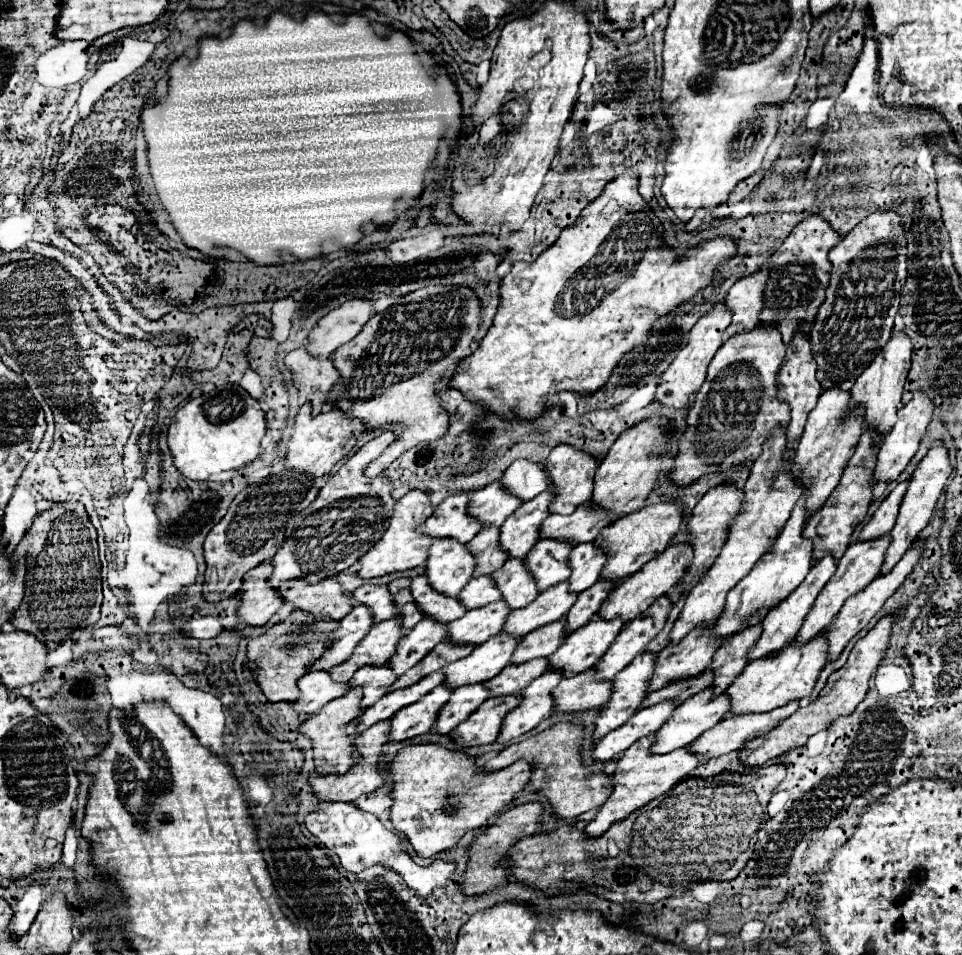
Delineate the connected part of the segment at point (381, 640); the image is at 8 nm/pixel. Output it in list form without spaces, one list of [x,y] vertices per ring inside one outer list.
[[[392,616],[372,628],[368,636],[356,646],[354,654],[336,668],[330,668],[330,674],[336,682],[348,682],[360,666],[366,664],[384,664],[396,652],[398,642],[404,638],[402,628],[404,616]]]

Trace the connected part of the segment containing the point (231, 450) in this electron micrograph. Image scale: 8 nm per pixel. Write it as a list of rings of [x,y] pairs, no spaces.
[[[240,386],[200,394],[178,408],[172,420],[168,446],[174,456],[174,466],[190,480],[208,480],[212,474],[250,464],[258,456],[260,442],[266,434],[264,410]]]

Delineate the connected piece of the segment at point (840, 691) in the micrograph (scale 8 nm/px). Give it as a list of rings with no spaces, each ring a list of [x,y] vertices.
[[[894,614],[890,616],[884,616],[876,622],[876,628],[872,628],[864,638],[860,638],[856,642],[856,646],[852,648],[846,664],[836,670],[826,686],[822,688],[820,696],[810,702],[806,708],[800,708],[798,712],[794,712],[790,718],[786,718],[782,724],[778,724],[774,730],[770,730],[768,734],[764,734],[762,737],[755,738],[745,744],[740,750],[740,760],[745,766],[761,766],[766,764],[768,760],[796,748],[796,746],[802,746],[806,744],[806,740],[816,734],[818,730],[822,730],[826,724],[830,724],[834,718],[838,716],[848,716],[866,696],[868,692],[868,680],[870,676],[876,672],[876,668],[880,666],[886,650],[888,650],[888,642],[890,642],[890,636],[892,636],[892,626],[894,626]]]

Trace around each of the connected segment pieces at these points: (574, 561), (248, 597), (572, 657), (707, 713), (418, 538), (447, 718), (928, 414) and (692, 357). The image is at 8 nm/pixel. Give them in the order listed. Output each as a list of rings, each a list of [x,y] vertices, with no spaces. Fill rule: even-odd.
[[[584,542],[578,544],[570,552],[570,588],[574,592],[582,592],[590,588],[598,578],[600,578],[600,568],[606,564],[606,552],[596,546],[594,542]]]
[[[266,578],[262,580],[248,580],[240,588],[240,622],[246,626],[262,626],[266,624],[284,604],[280,596],[276,596],[276,588],[268,584]]]
[[[600,618],[580,626],[564,640],[560,650],[548,656],[550,668],[560,668],[566,672],[566,676],[572,676],[590,666],[596,666],[622,628],[624,622],[620,618],[614,620]]]
[[[712,686],[704,688],[702,692],[694,694],[692,698],[688,698],[686,702],[680,704],[680,708],[676,708],[676,712],[666,720],[666,724],[658,730],[656,734],[656,742],[652,746],[652,752],[656,754],[664,754],[664,752],[672,752],[676,748],[682,748],[682,746],[688,746],[692,744],[702,732],[706,732],[708,728],[712,728],[714,724],[718,724],[726,714],[728,714],[728,708],[730,708],[730,700],[728,700],[728,694],[720,694],[720,696],[712,696]]]
[[[410,490],[406,496],[402,496],[392,512],[392,520],[384,536],[370,548],[362,558],[360,558],[360,570],[358,576],[362,578],[378,578],[390,572],[400,572],[400,570],[410,570],[416,566],[422,566],[424,560],[428,560],[428,544],[432,544],[432,536],[424,536],[424,532],[416,532],[428,516],[432,516],[434,506],[430,504],[428,492],[424,490]]]
[[[468,684],[464,688],[456,688],[444,706],[440,710],[438,720],[436,720],[436,732],[440,734],[450,734],[460,722],[464,722],[476,708],[488,700],[488,688],[486,684]]]
[[[916,390],[912,400],[898,410],[898,422],[894,424],[894,428],[882,438],[882,448],[878,452],[878,462],[876,462],[876,470],[874,470],[874,478],[878,482],[888,482],[888,480],[896,480],[898,474],[908,466],[908,462],[912,460],[912,456],[918,452],[920,440],[926,434],[926,428],[932,420],[932,412],[934,412],[934,404],[932,400],[928,400],[928,396],[924,396],[924,392]]]
[[[718,302],[694,324],[688,344],[680,350],[680,354],[674,358],[674,362],[668,366],[668,370],[660,376],[658,392],[656,392],[658,402],[662,402],[666,406],[672,406],[672,408],[688,406],[688,402],[690,402],[688,396],[692,392],[700,390],[700,386],[706,378],[706,368],[708,368],[710,360],[714,358],[716,350],[722,346],[722,334],[728,328],[730,320],[732,320],[732,310],[726,310],[726,304]]]

